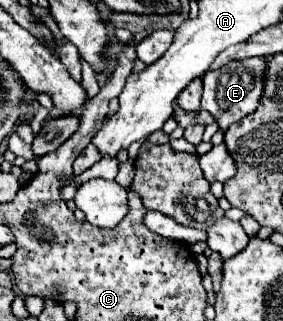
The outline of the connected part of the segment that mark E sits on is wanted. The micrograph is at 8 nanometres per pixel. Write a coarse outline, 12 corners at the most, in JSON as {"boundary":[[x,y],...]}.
{"boundary":[[264,58],[204,74],[202,108],[222,132],[260,100]]}

